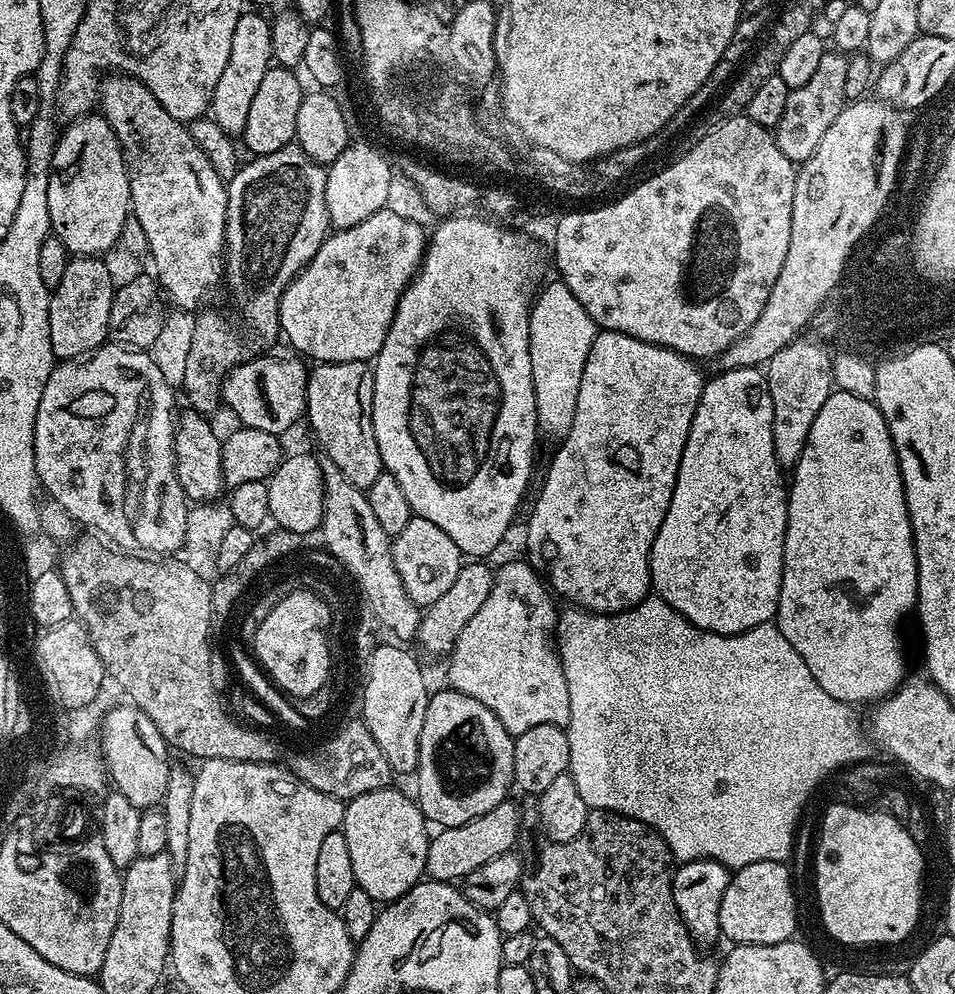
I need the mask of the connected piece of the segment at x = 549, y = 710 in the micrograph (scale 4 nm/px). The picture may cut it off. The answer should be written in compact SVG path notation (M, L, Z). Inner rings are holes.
M527 559L506 561L495 569L490 596L466 622L447 657L449 685L482 702L514 738L530 726L553 724L567 729L570 722L570 690L566 690L566 674L554 643L558 632L555 602L549 585Z

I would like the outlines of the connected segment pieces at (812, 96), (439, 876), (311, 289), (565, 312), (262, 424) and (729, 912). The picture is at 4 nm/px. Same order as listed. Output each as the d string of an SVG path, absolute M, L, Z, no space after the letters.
M825 50L822 54L822 62L810 82L806 86L798 86L791 89L786 98L786 110L774 130L778 150L786 154L794 162L803 162L818 150L818 142L826 135L826 129L838 118L838 114L844 109L846 103L846 66L849 57L839 50Z
M505 798L494 810L466 822L462 826L440 828L429 839L428 857L425 873L433 880L449 882L463 881L470 870L478 870L478 866L486 866L490 858L498 858L502 854L513 851L517 846L516 835L520 832L520 812L511 804L511 799Z
M385 206L370 214L370 218L366 218L366 222L358 222L358 226L333 231L282 294L280 331L283 339L288 339L301 352L297 352L301 357L312 362L333 364L371 361L382 350L382 342L386 342L386 334L390 330L400 296L415 276L424 258L425 247L426 232L414 221L407 220L402 213L395 212L392 206Z
M545 283L533 299L528 313L528 337L538 428L543 435L545 432L559 442L574 422L578 386L582 386L582 370L586 370L586 358L590 358L590 346L594 346L598 325L586 314L582 302L570 294L570 286L555 283Z
M272 354L249 358L224 377L222 400L246 428L266 430L279 436L290 426L301 423L308 407L309 365L303 359L275 360Z
M763 860L735 869L730 886L726 886L726 894L722 894L720 907L720 931L725 941L732 940L728 942L733 945L770 946L797 935L796 892L792 889L788 866L779 860Z

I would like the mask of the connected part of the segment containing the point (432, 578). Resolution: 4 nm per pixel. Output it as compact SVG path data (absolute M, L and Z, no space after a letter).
M413 515L412 520L406 522L406 530L392 540L392 557L406 594L418 606L438 602L454 578L458 578L462 567L462 554L458 546L454 546L450 534L446 534L446 530L438 530L434 522L426 522L426 518L418 515Z

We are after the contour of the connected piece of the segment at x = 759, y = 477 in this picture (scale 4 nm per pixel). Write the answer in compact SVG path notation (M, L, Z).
M729 368L717 371L715 374L717 376L713 380L711 377L705 383L698 402L698 410L694 410L694 422L690 426L690 434L682 450L682 462L678 466L674 494L670 498L666 518L662 518L662 526L658 526L658 534L654 538L648 565L655 595L665 600L678 614L685 616L695 628L717 632L723 636L737 636L740 632L750 630L754 626L767 624L775 617L784 569L784 543L788 525L788 488L785 473L774 454L774 430L772 429L774 402L770 398L765 373L760 368Z

